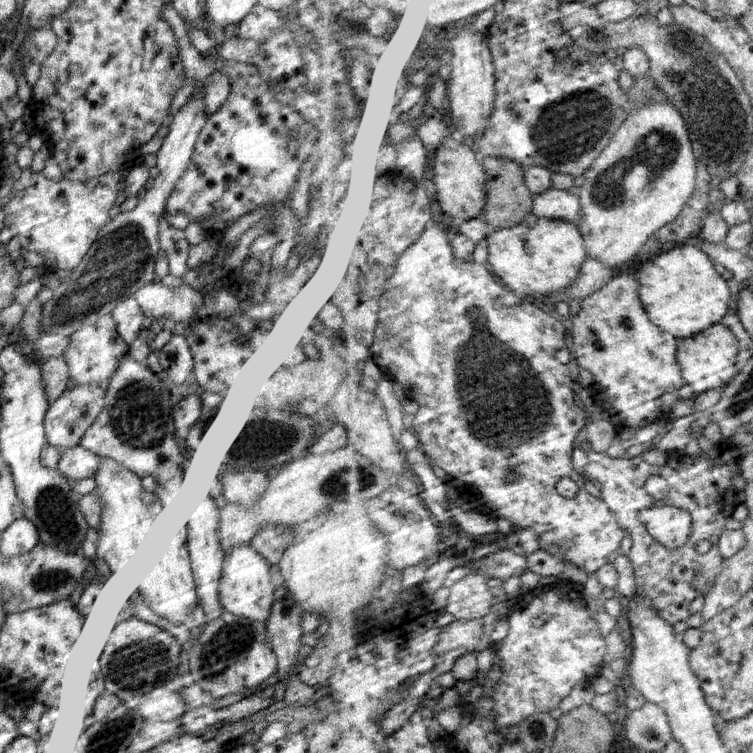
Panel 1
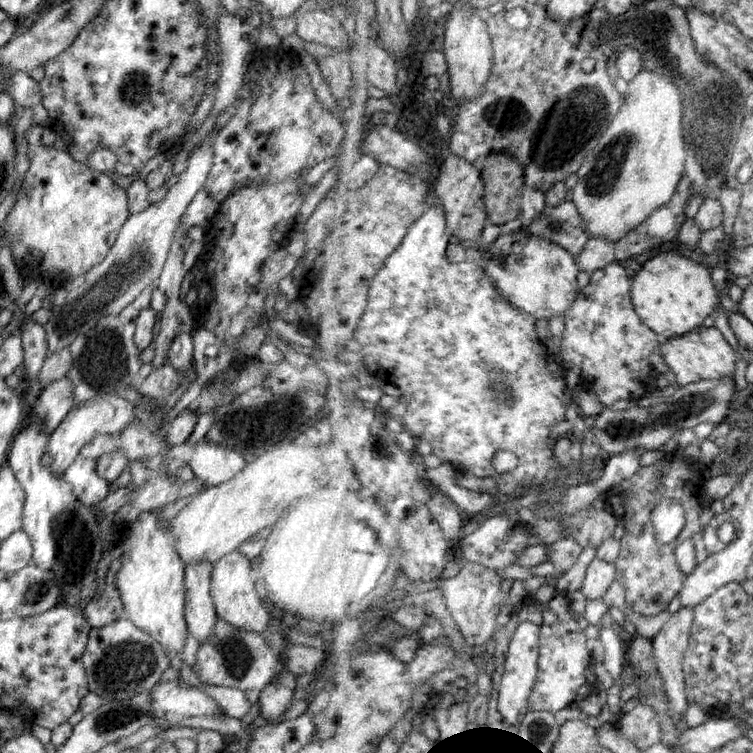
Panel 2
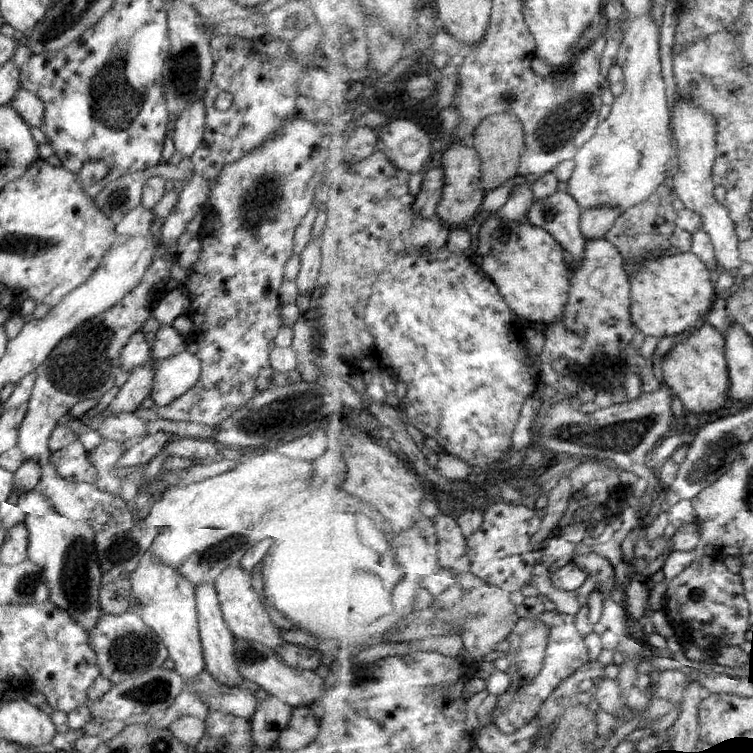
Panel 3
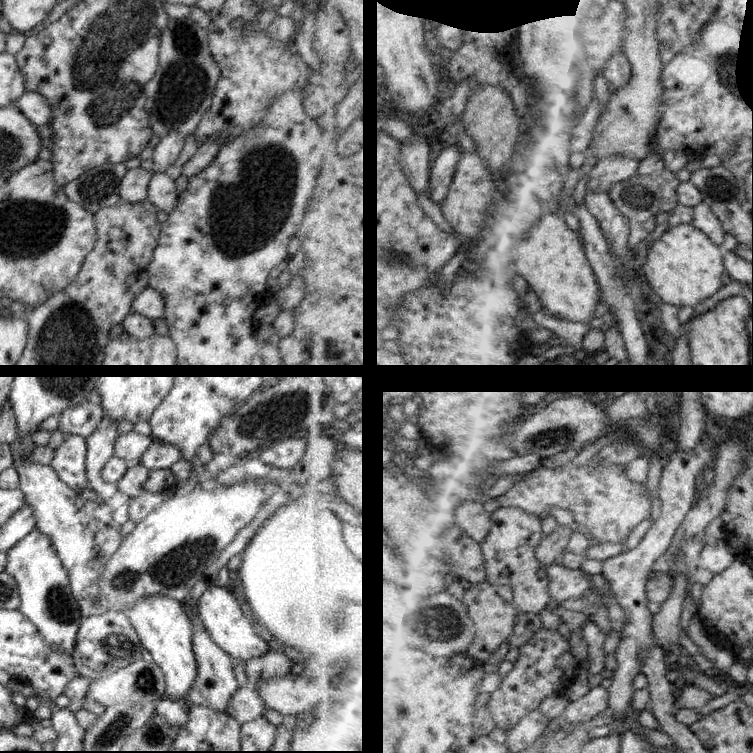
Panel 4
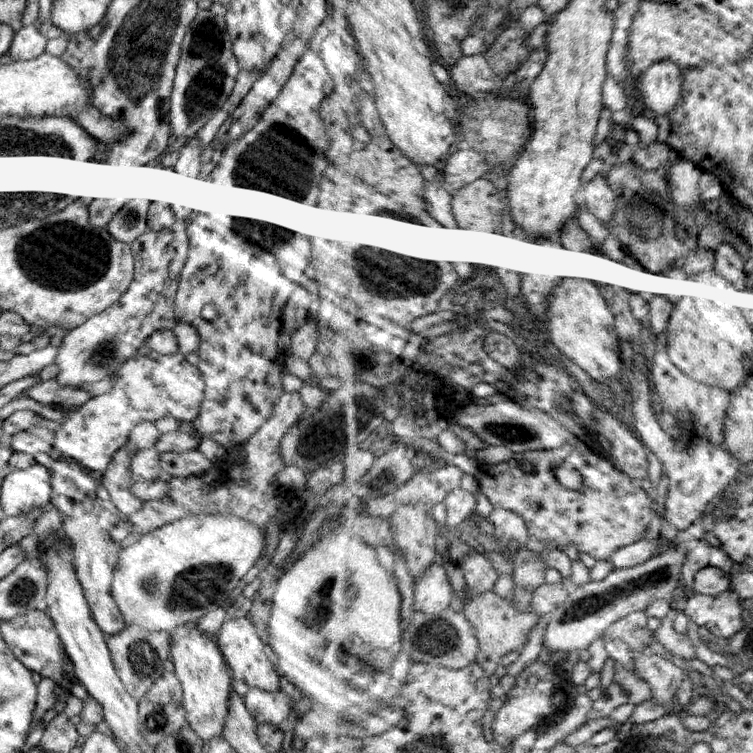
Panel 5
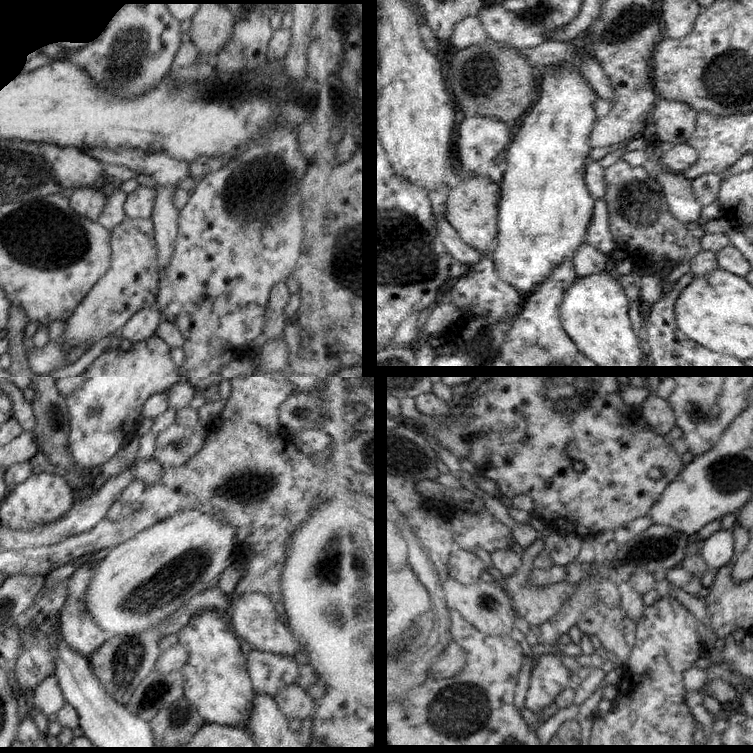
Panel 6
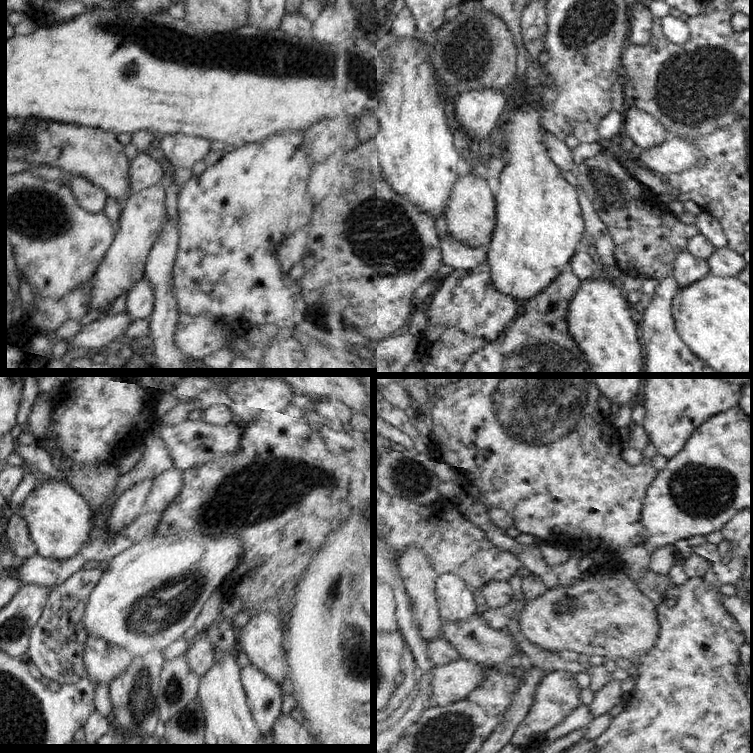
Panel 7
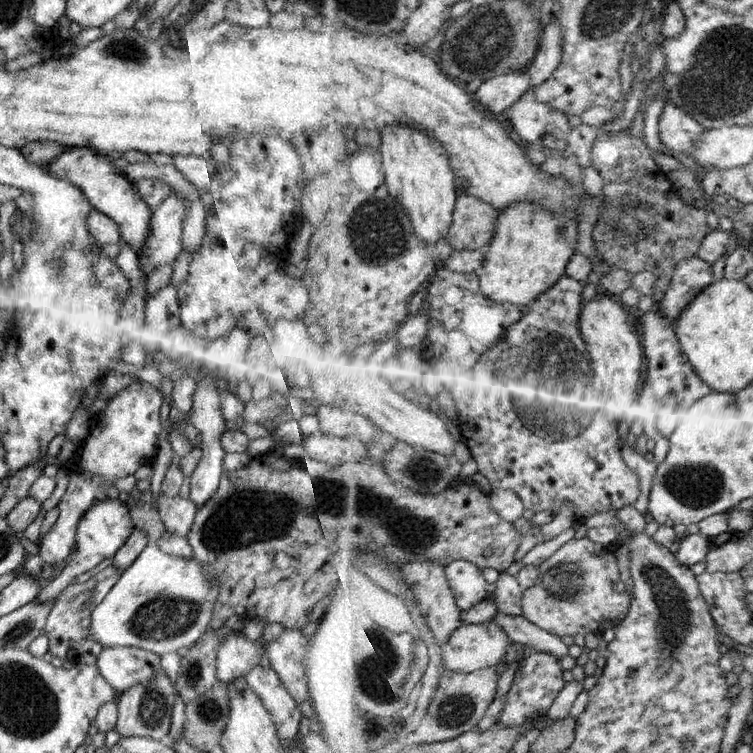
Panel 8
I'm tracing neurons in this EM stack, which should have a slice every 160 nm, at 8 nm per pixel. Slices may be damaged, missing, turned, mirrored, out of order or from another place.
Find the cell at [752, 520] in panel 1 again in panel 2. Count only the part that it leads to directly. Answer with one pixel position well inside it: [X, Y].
[671, 645]

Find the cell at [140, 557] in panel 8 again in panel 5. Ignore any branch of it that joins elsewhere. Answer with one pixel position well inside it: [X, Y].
[187, 569]

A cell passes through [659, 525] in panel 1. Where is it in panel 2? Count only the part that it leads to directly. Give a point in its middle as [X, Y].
[669, 521]

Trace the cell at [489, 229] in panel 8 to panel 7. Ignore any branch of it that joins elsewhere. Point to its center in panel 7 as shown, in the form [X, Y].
[472, 216]

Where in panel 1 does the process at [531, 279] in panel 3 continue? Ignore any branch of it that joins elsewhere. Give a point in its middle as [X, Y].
[541, 256]

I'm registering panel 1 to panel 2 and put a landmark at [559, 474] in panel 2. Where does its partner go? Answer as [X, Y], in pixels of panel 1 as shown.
[564, 486]

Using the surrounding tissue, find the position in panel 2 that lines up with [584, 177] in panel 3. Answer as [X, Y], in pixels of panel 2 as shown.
[594, 186]

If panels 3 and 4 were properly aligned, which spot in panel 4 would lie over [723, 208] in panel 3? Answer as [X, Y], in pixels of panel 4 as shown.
[725, 176]

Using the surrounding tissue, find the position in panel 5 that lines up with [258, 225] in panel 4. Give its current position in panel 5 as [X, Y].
[272, 238]

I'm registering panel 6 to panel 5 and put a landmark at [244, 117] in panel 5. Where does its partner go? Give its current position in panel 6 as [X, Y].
[226, 141]

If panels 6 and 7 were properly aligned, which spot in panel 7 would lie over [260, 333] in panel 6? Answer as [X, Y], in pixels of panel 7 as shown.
[272, 316]

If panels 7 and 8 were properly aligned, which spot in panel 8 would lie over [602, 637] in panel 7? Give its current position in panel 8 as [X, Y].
[582, 616]

